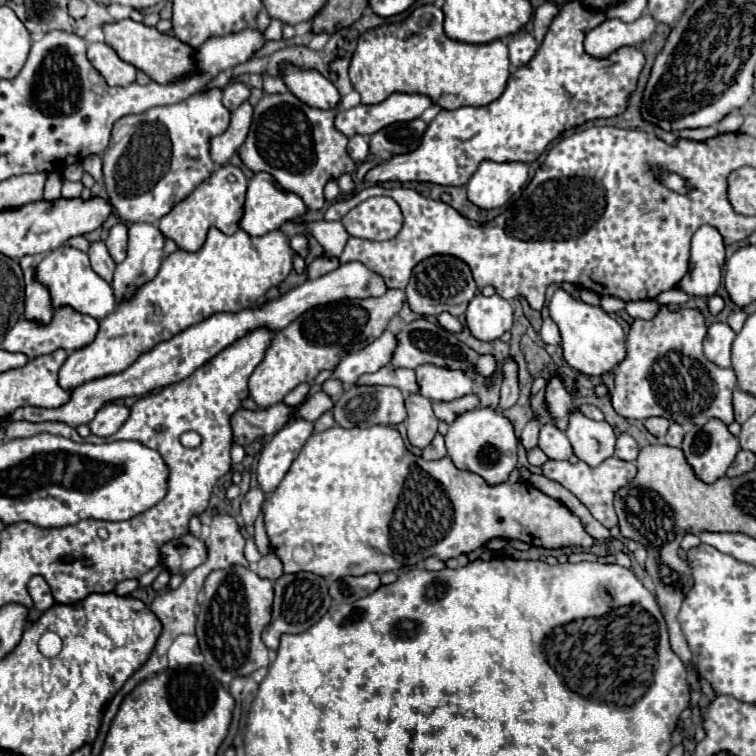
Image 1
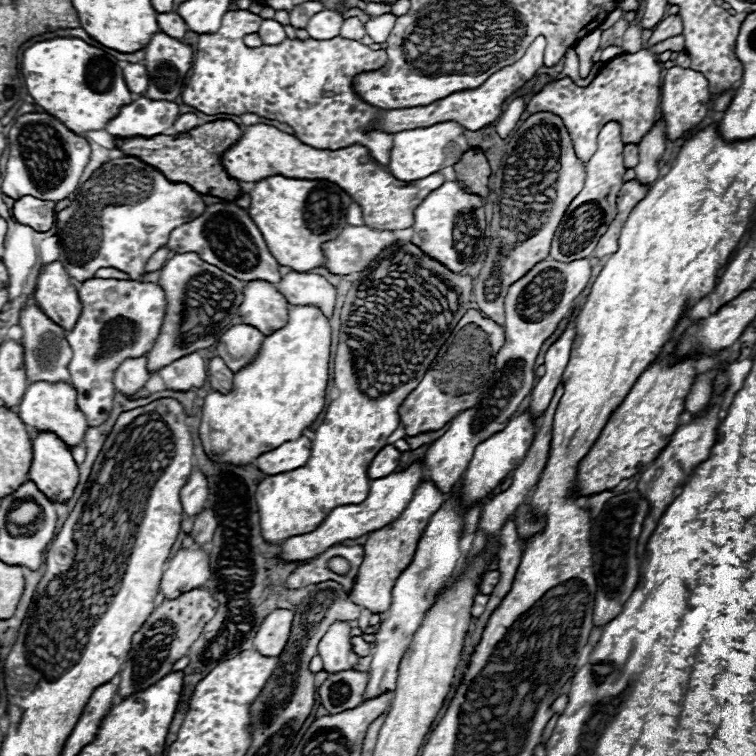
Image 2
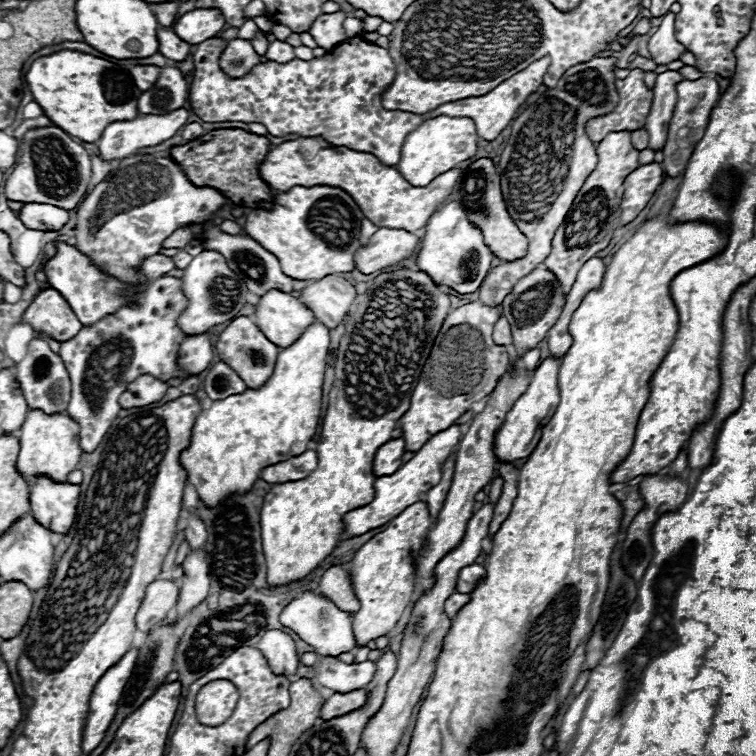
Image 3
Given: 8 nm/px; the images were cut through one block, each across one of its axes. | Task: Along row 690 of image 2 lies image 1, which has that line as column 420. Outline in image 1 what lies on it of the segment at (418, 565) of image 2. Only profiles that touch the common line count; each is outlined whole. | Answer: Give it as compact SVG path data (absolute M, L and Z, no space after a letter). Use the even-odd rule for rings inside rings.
M422 364L416 368L420 394L434 400L434 402L446 402L456 400L472 392L472 376L464 370L450 370L446 366L434 366L434 364Z

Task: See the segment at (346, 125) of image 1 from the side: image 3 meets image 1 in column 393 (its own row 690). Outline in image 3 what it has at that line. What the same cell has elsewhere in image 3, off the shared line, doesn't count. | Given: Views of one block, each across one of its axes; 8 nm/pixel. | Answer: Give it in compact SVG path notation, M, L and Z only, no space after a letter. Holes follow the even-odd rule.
M132 648L98 680L90 698L90 714L88 714L88 724L82 740L84 754L90 754L104 740L106 730L110 728L116 716L124 686L134 672L136 660L138 660L138 650Z

